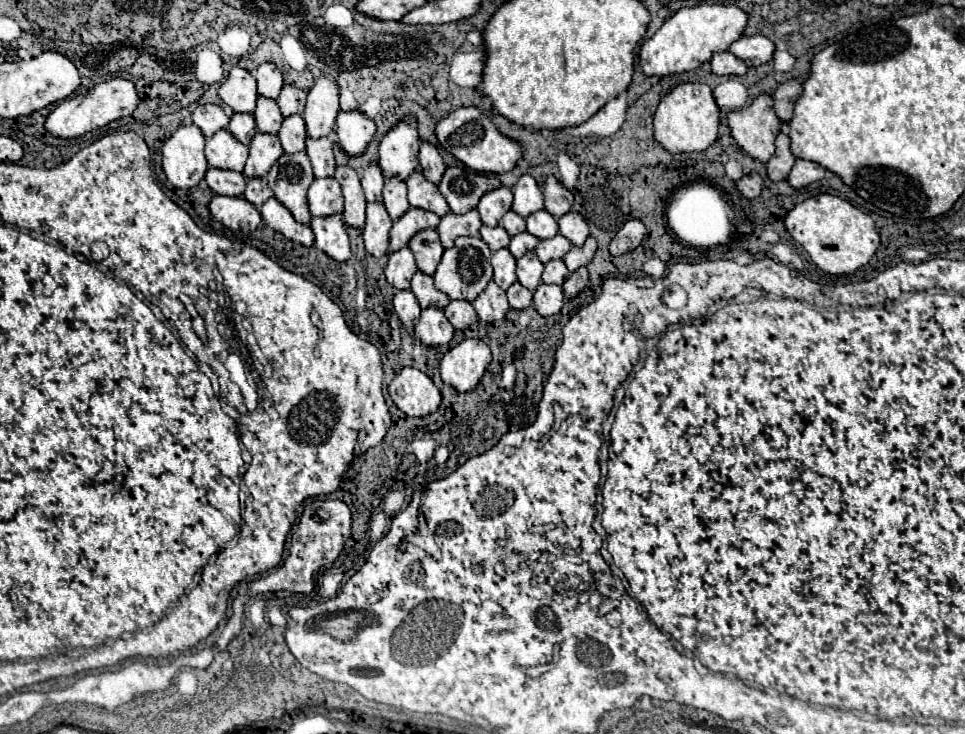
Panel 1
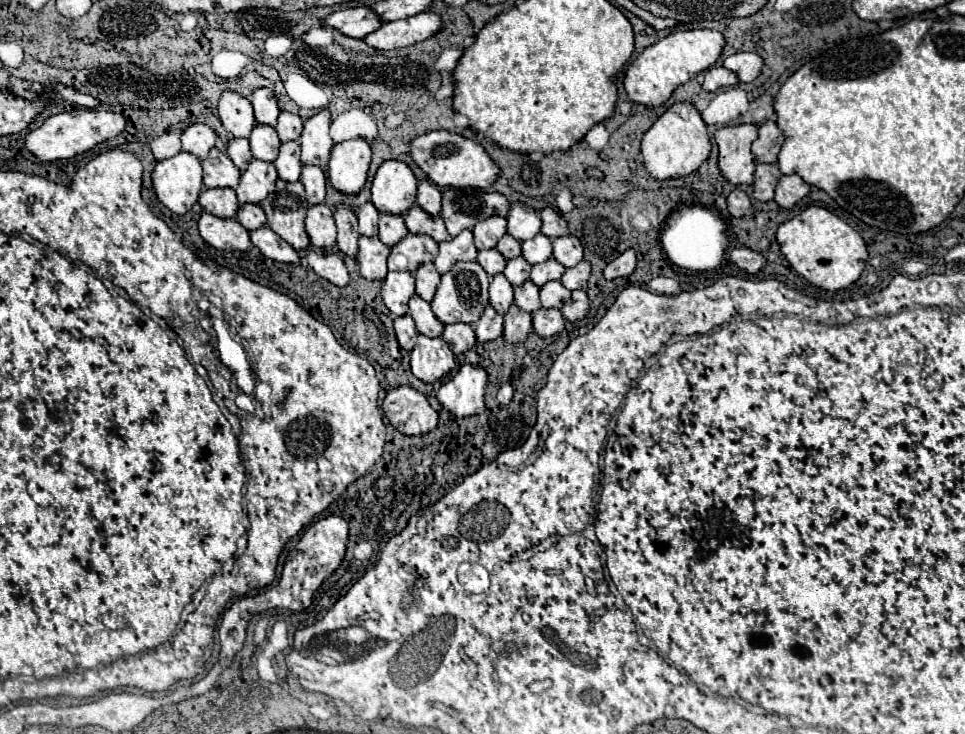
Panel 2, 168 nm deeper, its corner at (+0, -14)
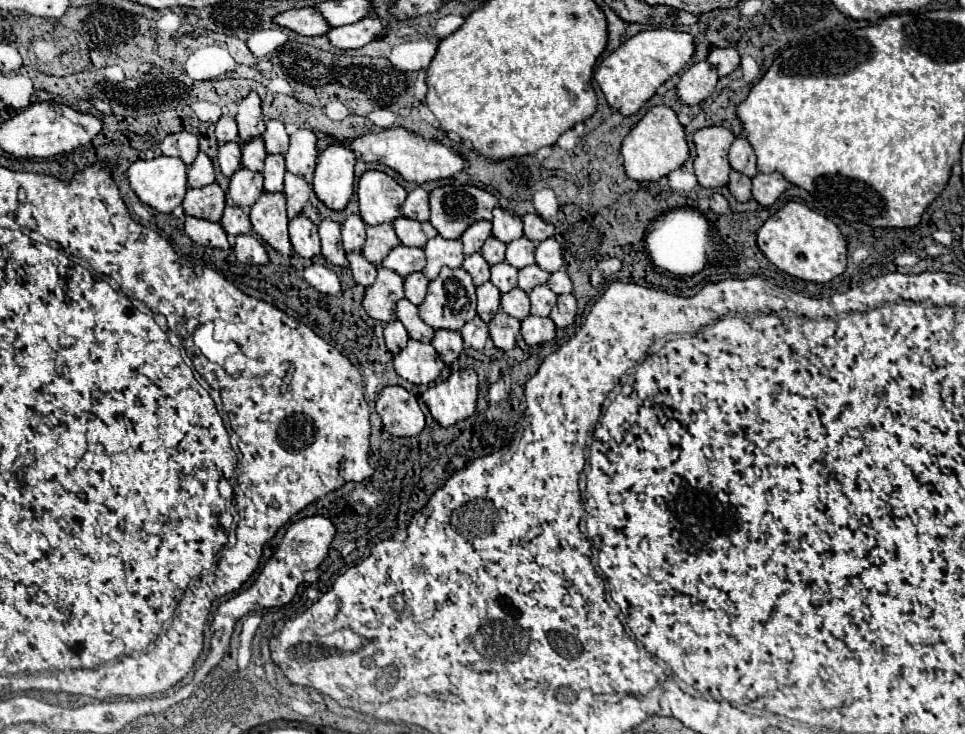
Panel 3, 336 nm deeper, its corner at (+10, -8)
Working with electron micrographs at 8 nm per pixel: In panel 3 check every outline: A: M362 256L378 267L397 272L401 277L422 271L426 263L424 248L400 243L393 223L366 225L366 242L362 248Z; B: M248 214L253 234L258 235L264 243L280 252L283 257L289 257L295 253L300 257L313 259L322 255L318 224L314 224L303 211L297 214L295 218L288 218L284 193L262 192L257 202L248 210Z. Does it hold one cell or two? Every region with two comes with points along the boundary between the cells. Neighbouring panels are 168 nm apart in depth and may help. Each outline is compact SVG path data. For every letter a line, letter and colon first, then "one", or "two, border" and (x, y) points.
A: two, border (400, 243), (397, 243), (387, 253), (380, 262), (382, 266)
B: two, border (290, 219), (287, 229), (293, 252)

